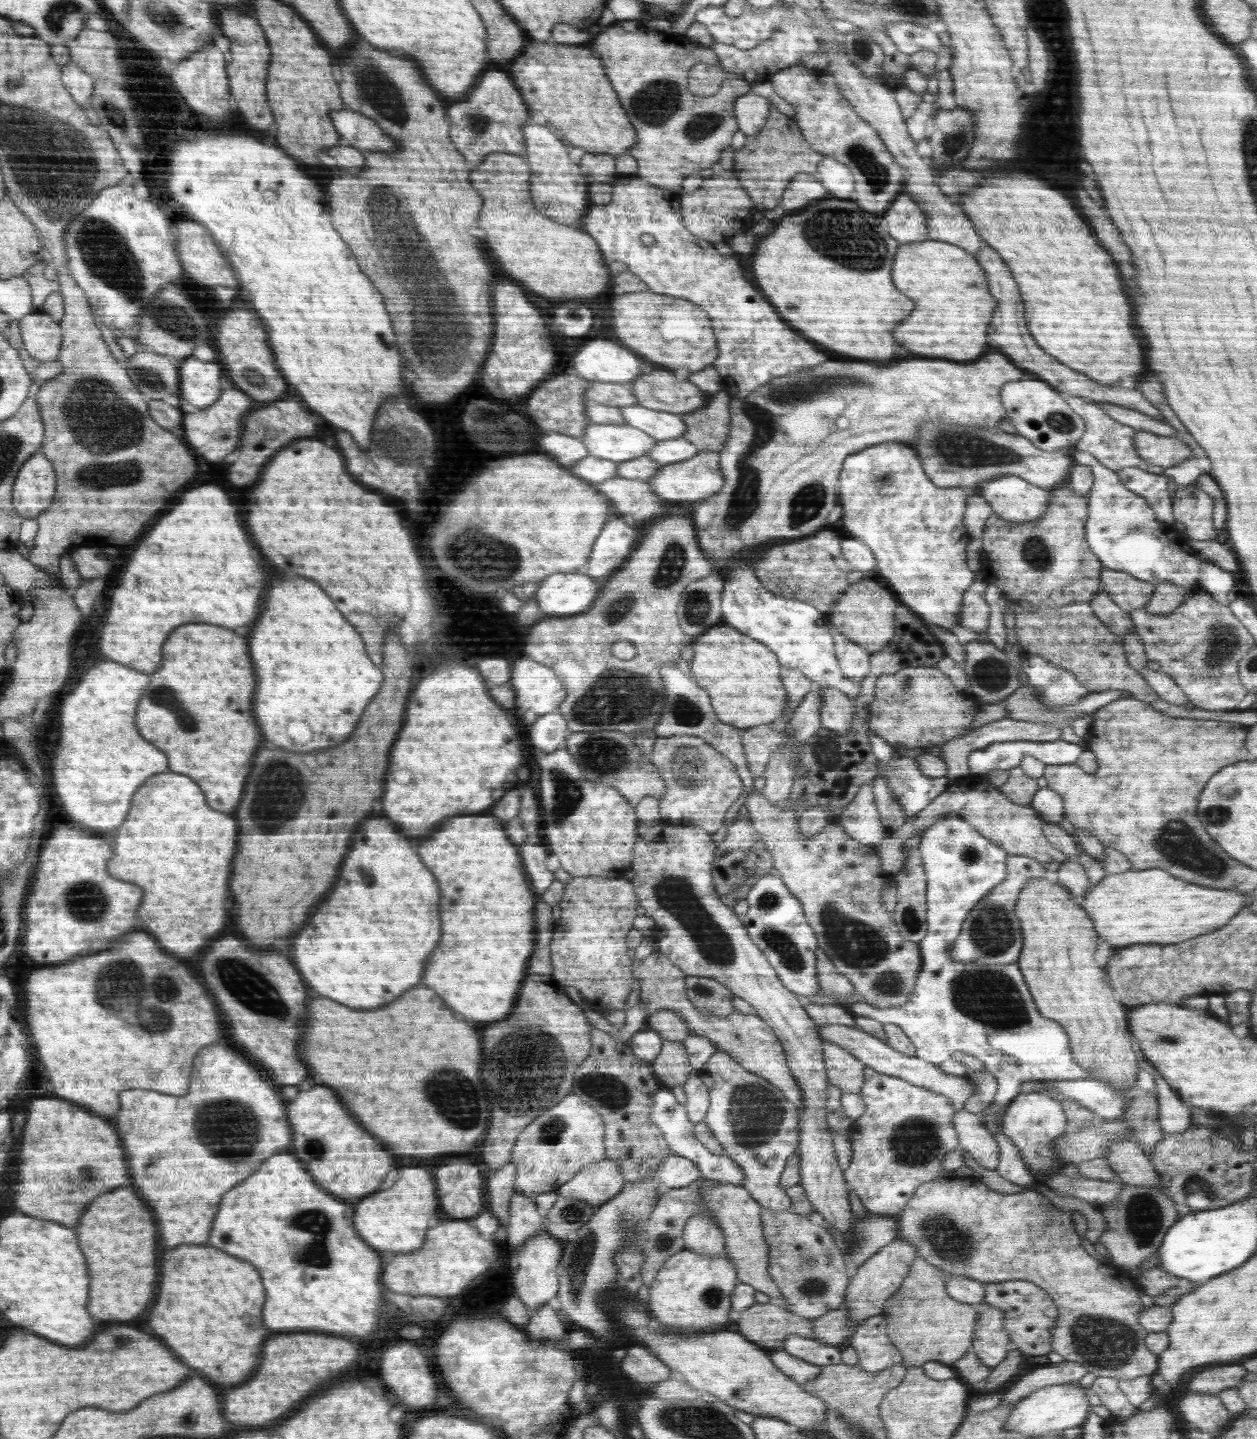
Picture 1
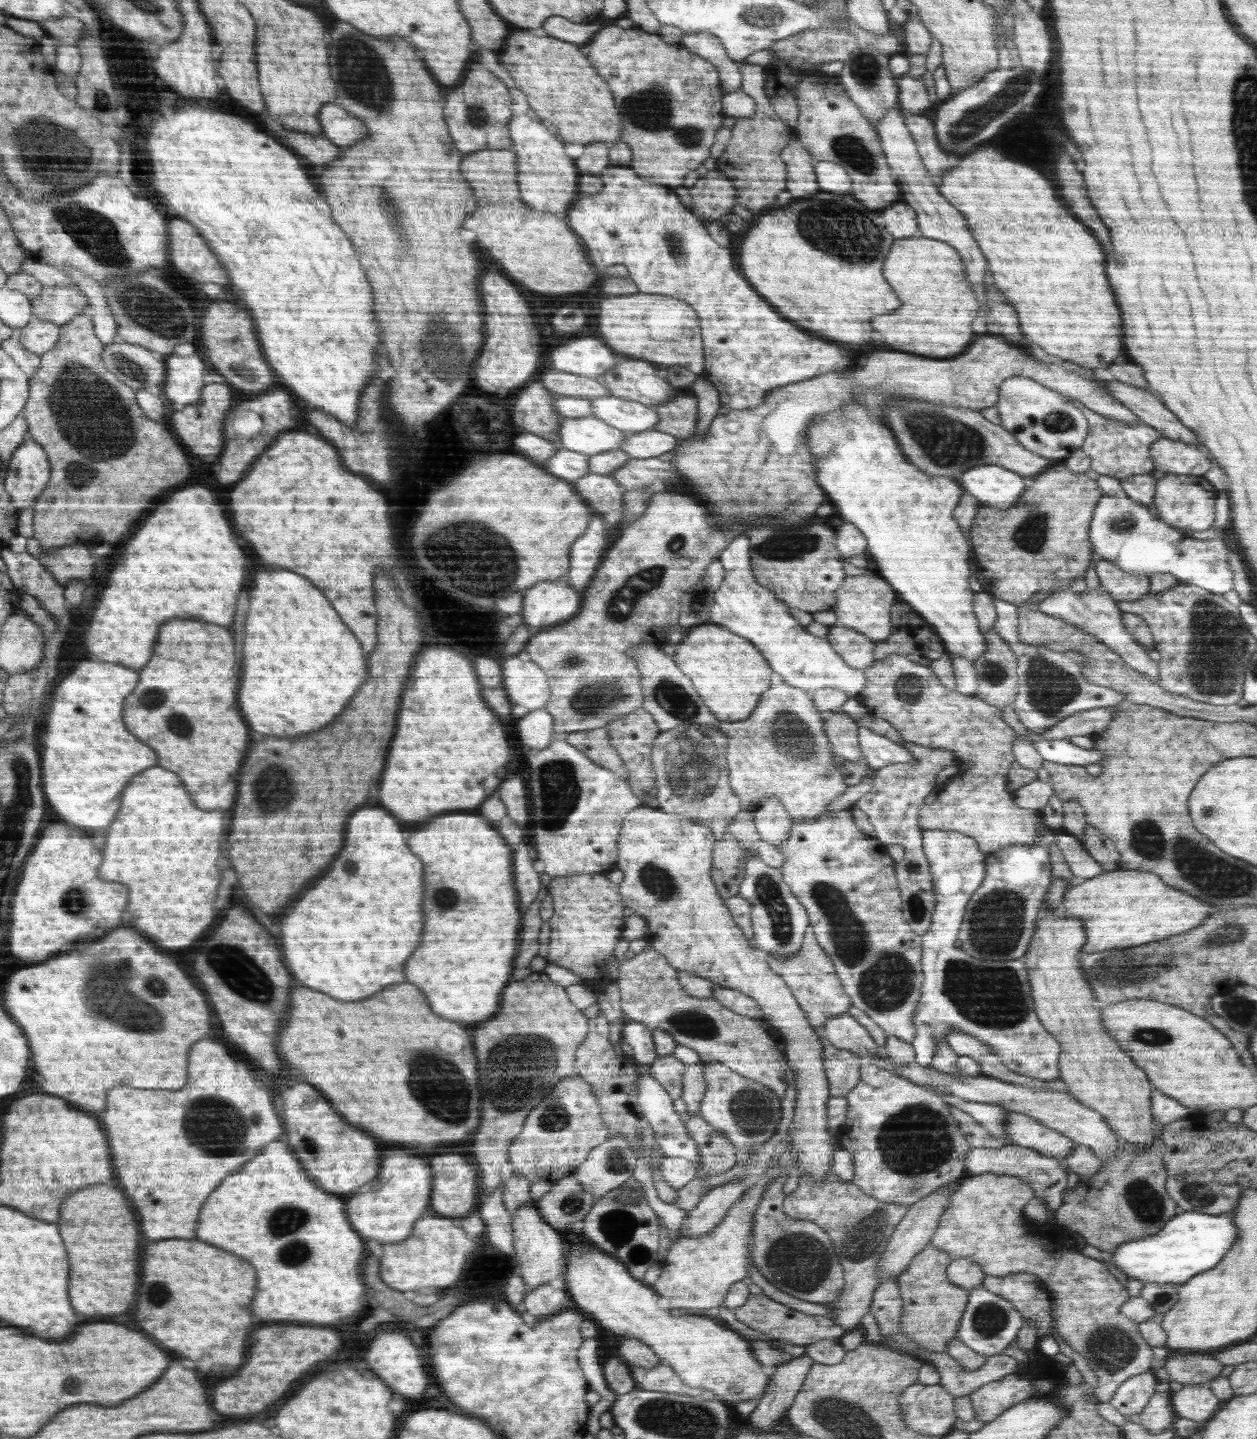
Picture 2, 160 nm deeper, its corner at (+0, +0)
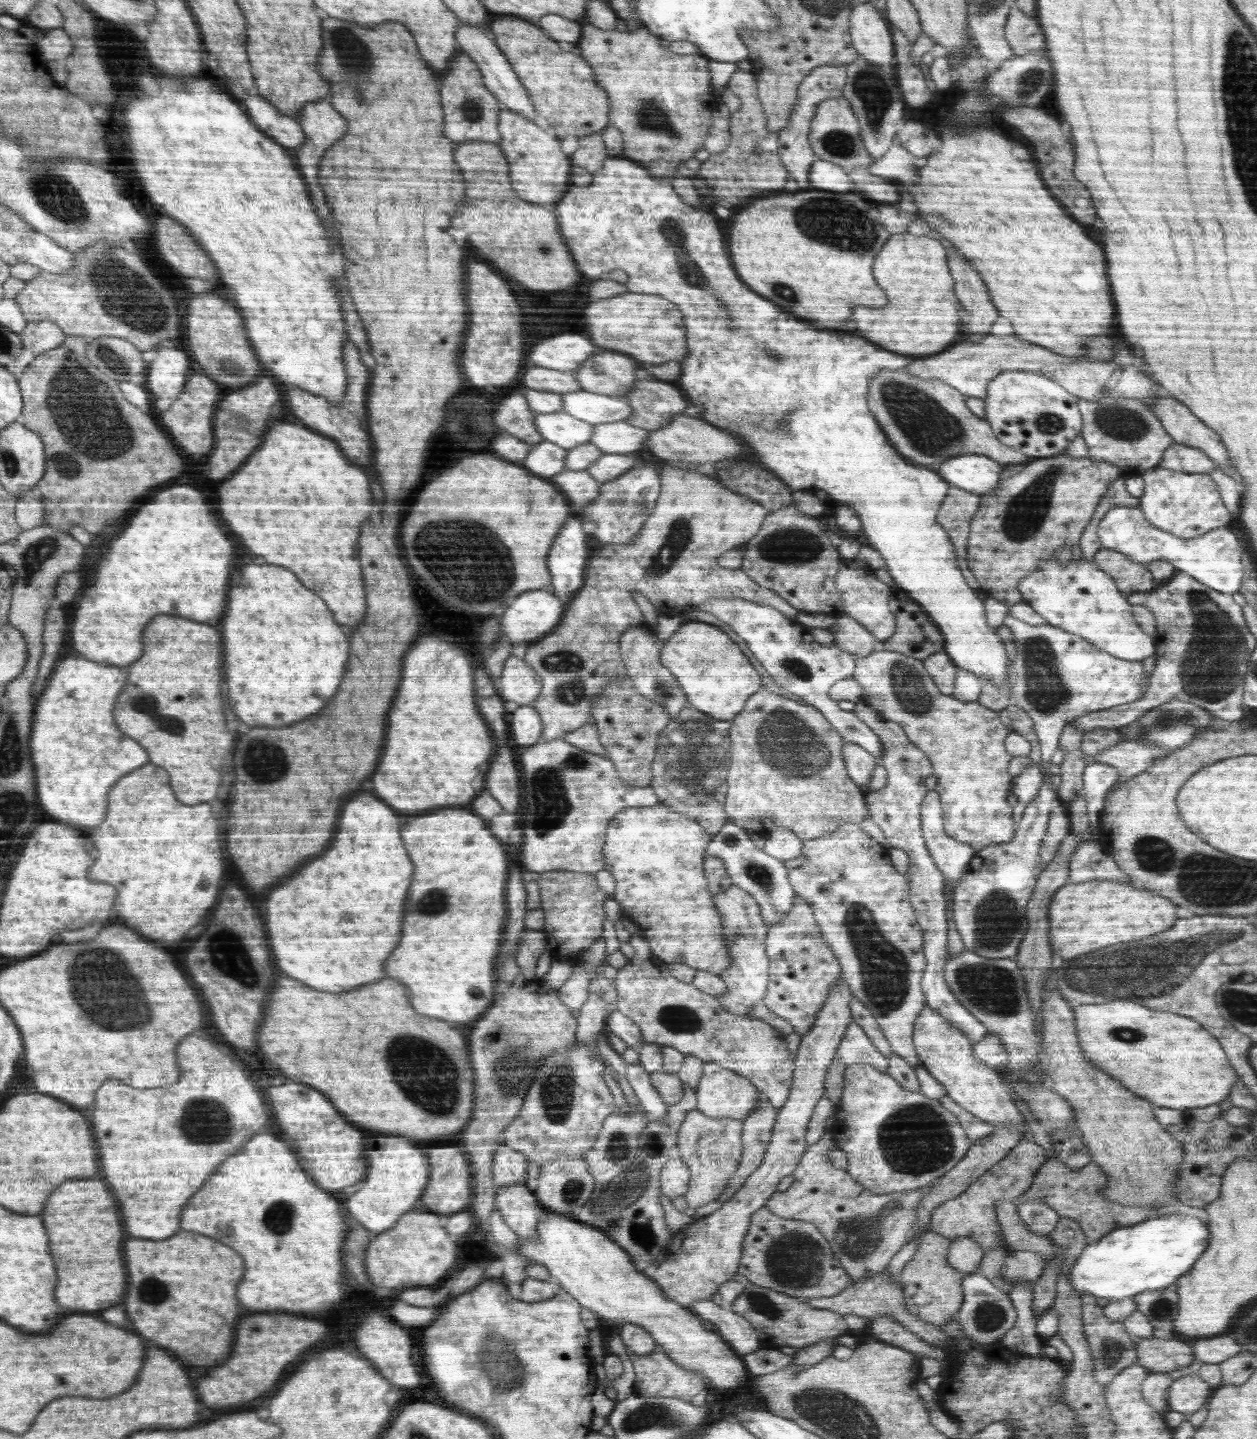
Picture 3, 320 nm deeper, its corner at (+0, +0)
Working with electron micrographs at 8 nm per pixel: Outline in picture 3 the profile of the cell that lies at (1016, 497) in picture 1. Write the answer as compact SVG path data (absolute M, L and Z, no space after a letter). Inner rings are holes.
M964 453L947 458L937 469L950 486L982 496L1001 485L1000 475L1006 467L990 457Z

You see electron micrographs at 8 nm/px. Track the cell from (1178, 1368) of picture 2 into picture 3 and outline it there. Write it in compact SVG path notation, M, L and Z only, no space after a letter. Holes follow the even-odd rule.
M1176 1338L1137 1339L1135 1351L1137 1364L1156 1372L1170 1372L1188 1366L1196 1359L1192 1342Z

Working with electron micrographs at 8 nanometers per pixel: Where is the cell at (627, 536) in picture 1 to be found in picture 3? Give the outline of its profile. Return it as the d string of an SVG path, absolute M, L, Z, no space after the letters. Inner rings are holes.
M570 520L562 526L562 534L558 534L558 542L554 542L554 550L550 554L550 574L554 582L549 590L557 596L568 596L576 592L584 580L586 562L592 556L592 548L588 548L590 538L582 532L580 520Z

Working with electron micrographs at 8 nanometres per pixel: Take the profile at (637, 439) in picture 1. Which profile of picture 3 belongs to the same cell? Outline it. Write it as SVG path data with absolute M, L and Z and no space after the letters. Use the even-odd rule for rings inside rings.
M564 411L536 413L533 423L544 441L566 449L590 443L589 438L593 431L592 424L578 420Z

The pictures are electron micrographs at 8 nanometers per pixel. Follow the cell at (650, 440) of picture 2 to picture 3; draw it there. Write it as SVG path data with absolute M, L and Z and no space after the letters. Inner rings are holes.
M628 421L595 424L589 442L606 454L638 453L646 448L648 433Z

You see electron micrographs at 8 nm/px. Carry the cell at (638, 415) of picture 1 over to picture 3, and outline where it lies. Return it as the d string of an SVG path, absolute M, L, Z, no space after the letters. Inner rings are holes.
M580 389L562 395L562 411L592 425L627 421L632 407L622 395L598 394Z

